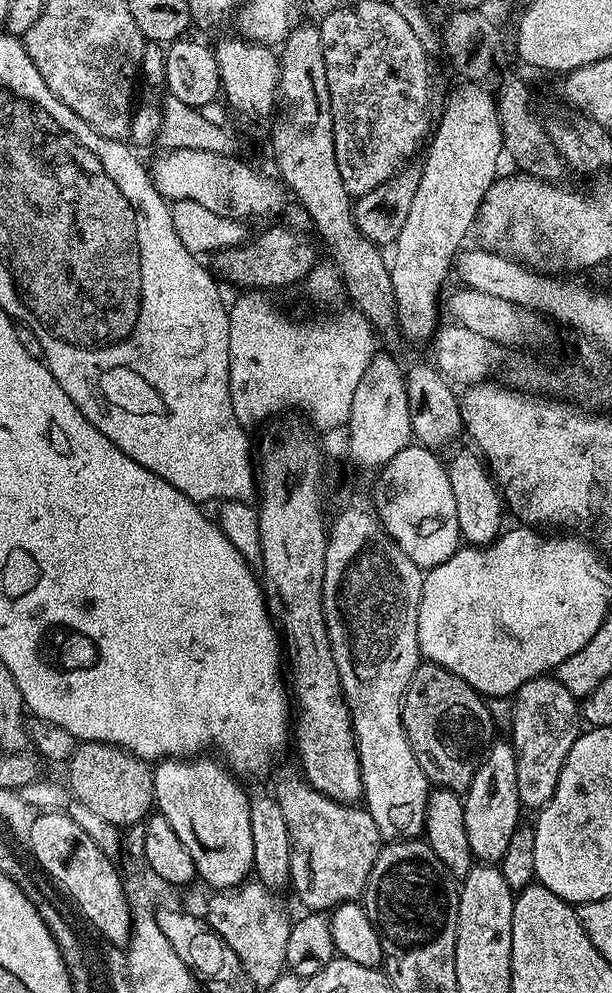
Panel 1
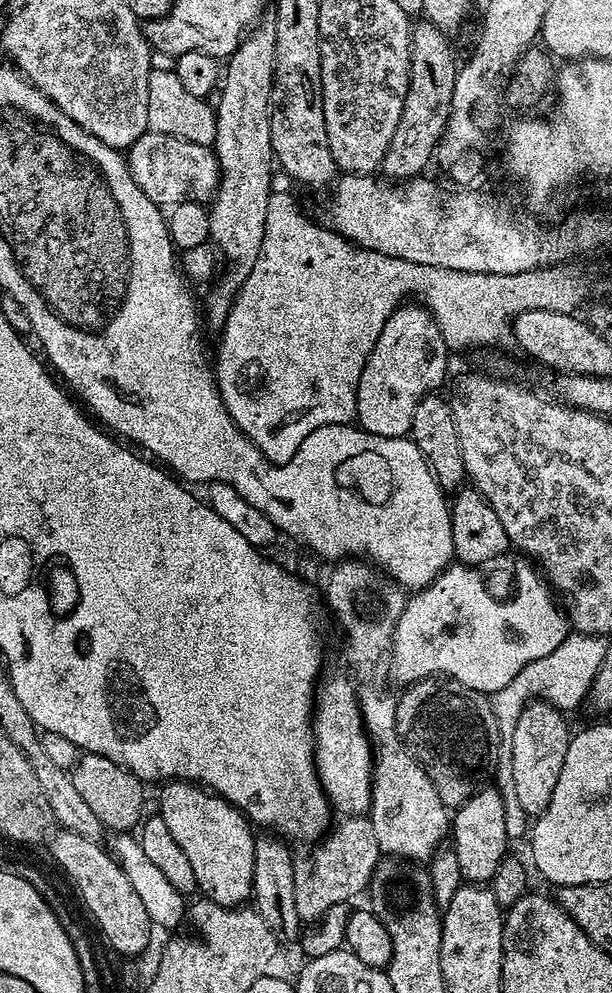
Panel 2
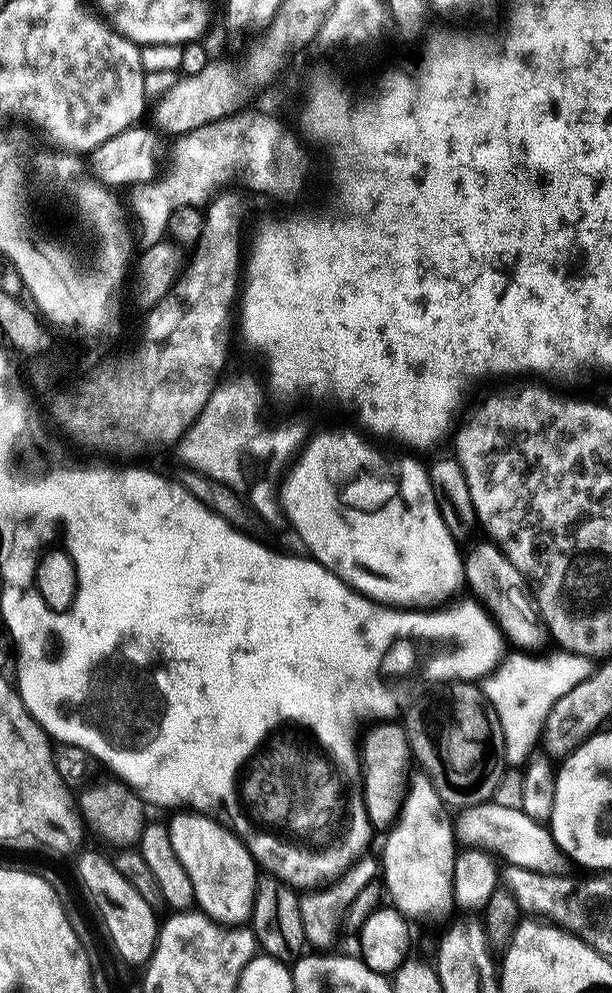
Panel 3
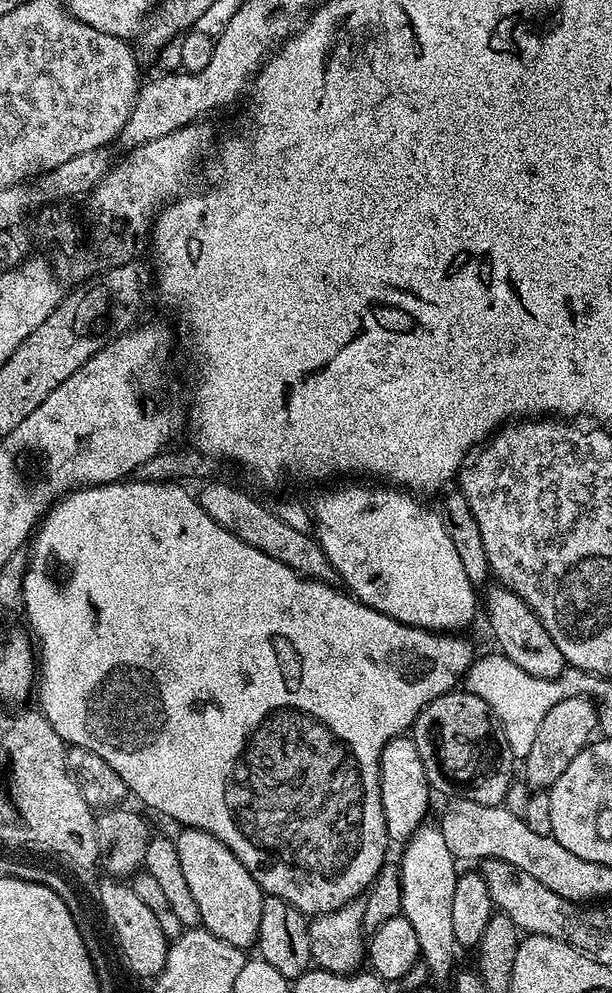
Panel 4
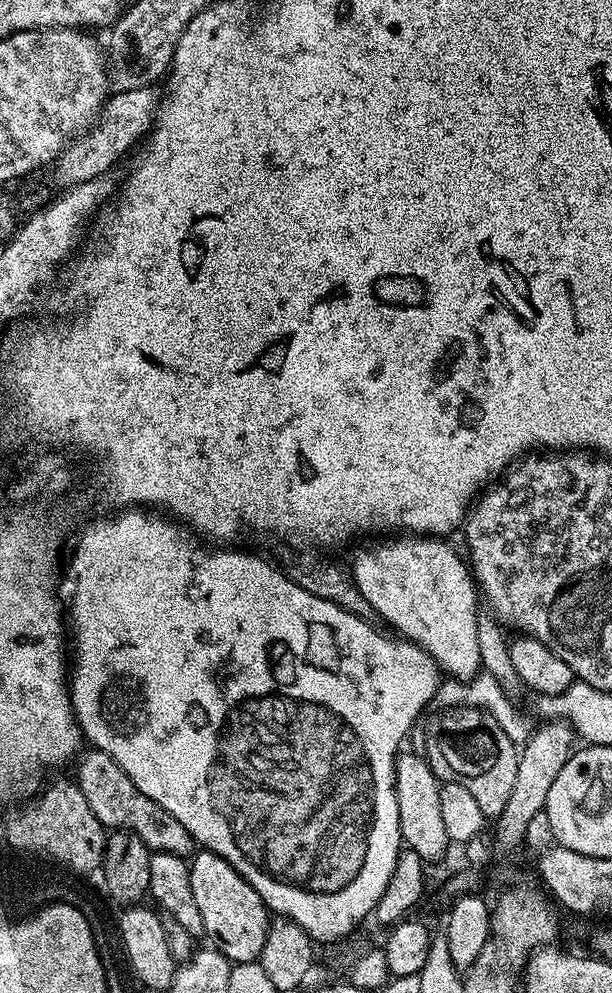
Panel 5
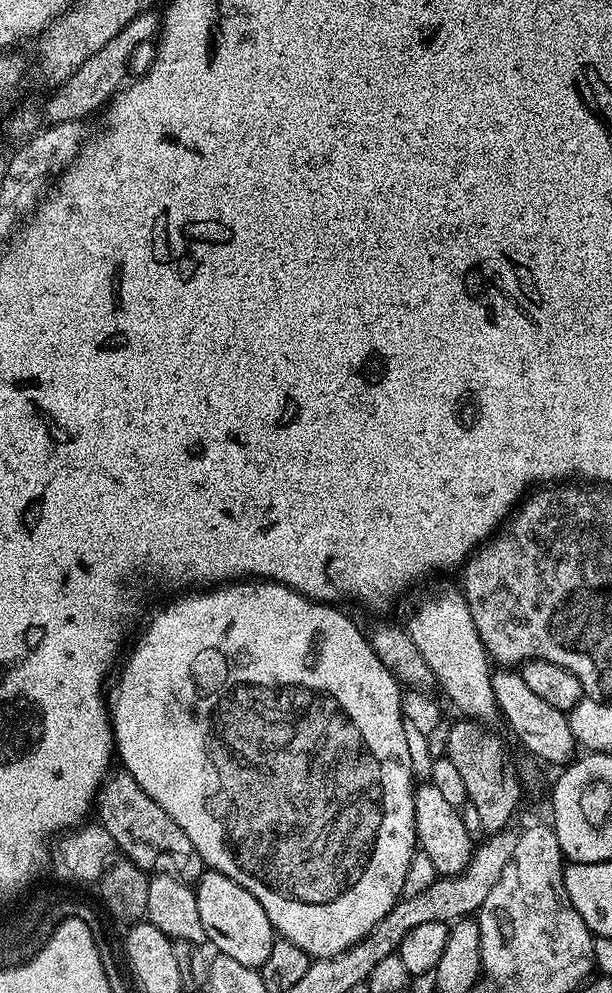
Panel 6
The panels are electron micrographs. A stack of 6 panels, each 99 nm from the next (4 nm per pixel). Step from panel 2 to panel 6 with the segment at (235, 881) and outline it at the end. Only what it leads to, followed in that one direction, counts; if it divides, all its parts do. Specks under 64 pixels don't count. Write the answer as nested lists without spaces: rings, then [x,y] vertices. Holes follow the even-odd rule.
[[[211,870],[200,875],[194,885],[194,891],[207,943],[212,943],[216,947],[215,951],[221,956],[235,958],[247,968],[260,969],[266,958],[270,958],[274,929],[258,898],[254,898],[250,890],[238,886],[238,882],[226,878],[226,874]]]

